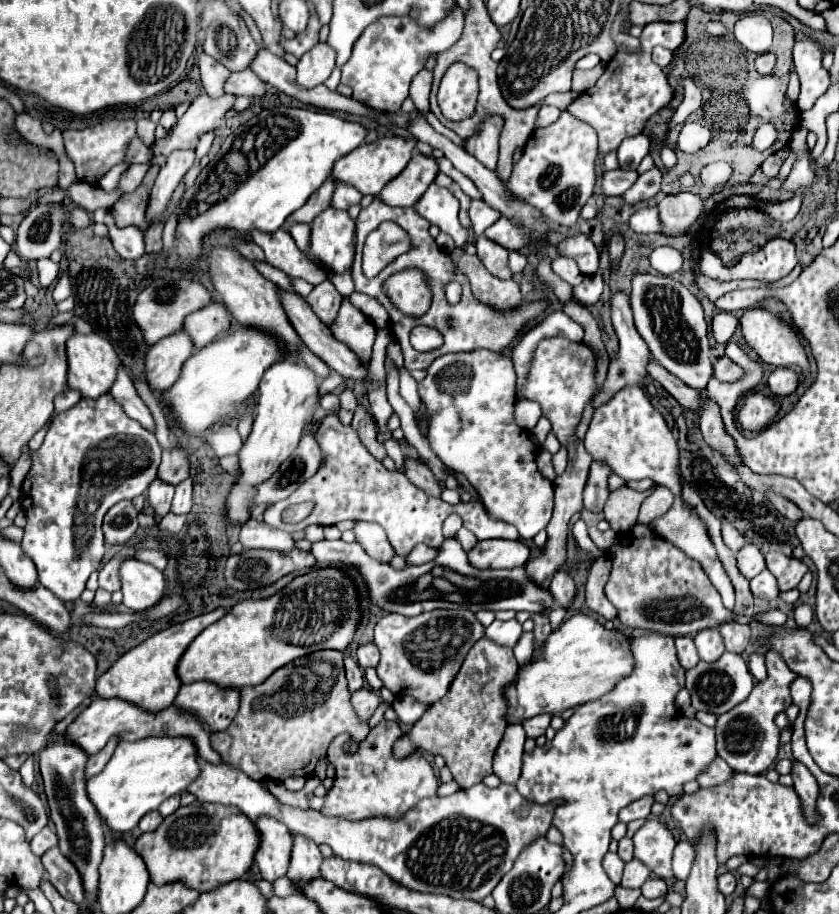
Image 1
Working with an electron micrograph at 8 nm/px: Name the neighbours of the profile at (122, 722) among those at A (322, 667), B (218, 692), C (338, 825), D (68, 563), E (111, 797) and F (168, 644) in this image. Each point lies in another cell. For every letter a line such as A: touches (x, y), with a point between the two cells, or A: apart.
A: touches (215, 749)
B: touches (195, 716)
C: touches (211, 763)
D: apart
E: touches (167, 735)
F: touches (135, 703)

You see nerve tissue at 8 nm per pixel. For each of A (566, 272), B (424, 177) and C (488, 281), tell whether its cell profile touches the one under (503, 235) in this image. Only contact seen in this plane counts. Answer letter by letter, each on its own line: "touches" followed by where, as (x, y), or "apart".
A: apart
B: apart
C: apart

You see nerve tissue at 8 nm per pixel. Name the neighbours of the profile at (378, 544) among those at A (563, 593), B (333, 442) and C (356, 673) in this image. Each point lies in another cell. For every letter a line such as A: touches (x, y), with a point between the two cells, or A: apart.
A: apart
B: touches (382, 529)
C: apart

